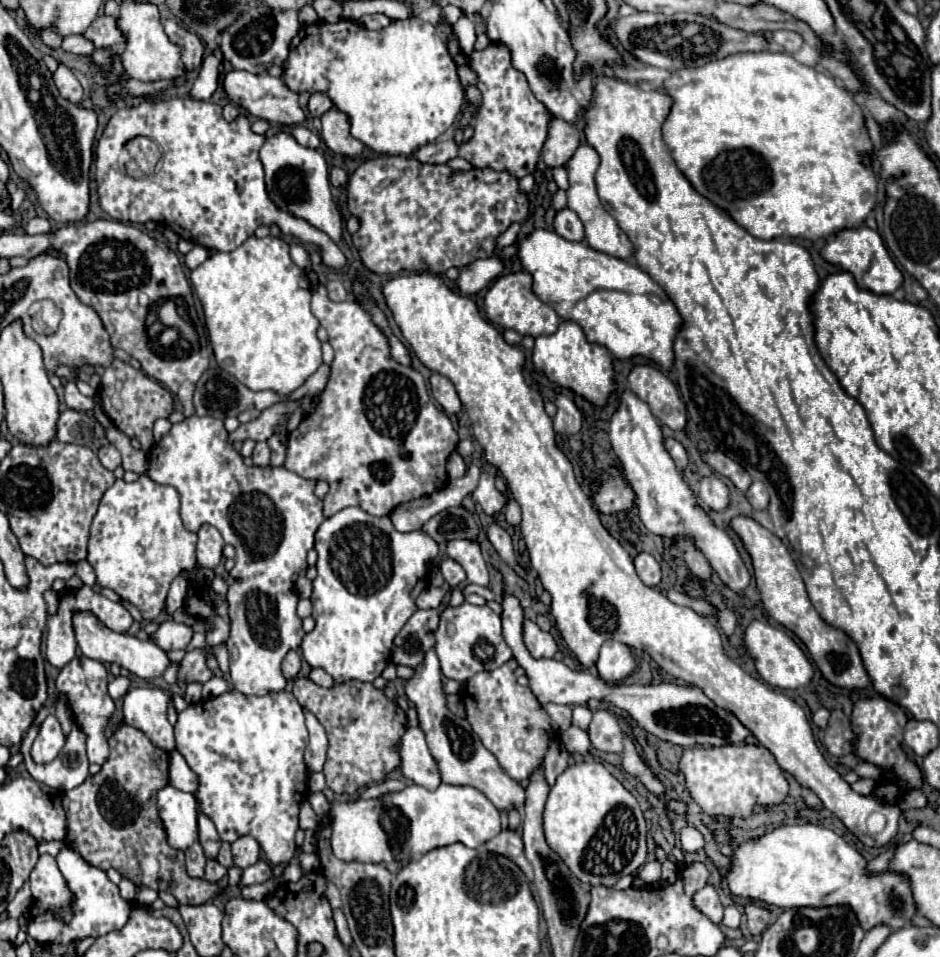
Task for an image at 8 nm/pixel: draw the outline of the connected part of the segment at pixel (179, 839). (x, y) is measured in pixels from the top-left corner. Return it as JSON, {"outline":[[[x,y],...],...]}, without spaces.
{"outline":[[[167,784],[157,794],[157,806],[169,844],[187,850],[197,840],[197,800]]]}

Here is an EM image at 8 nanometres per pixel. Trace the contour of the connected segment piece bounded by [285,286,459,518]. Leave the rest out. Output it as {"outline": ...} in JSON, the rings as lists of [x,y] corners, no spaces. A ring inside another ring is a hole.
{"outline":[[[317,286],[311,310],[329,334],[335,360],[317,410],[289,434],[285,468],[329,484],[323,518],[349,506],[389,516],[397,506],[433,494],[447,482],[445,462],[455,452],[459,436],[447,414],[429,398],[423,376],[393,360],[387,334],[359,302],[331,302],[325,286]]]}

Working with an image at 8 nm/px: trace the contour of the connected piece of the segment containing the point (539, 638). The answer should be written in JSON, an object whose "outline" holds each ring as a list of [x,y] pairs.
{"outline":[[[533,620],[523,622],[523,640],[533,658],[553,658],[557,652],[557,642],[549,632],[543,632]]]}

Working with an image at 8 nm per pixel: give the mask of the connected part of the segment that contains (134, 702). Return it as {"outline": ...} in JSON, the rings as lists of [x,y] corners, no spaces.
{"outline":[[[133,688],[123,700],[123,722],[141,730],[155,746],[173,750],[173,726],[167,720],[169,694],[161,688]]]}

